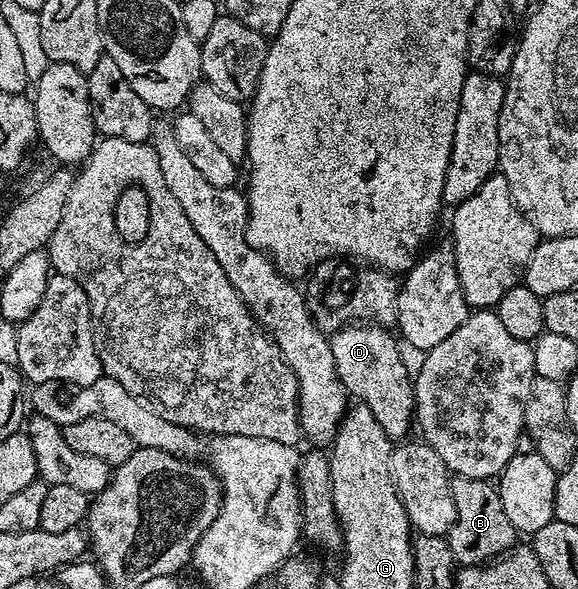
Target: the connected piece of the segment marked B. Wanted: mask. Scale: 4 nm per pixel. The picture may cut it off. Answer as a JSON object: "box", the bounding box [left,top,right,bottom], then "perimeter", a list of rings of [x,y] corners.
{"box":[445,475,516,564],"perimeter":[[[455,475],[451,480],[451,492],[456,517],[445,538],[456,564],[486,563],[516,546],[515,526],[513,521],[509,521],[509,516],[505,514],[505,505],[501,505],[499,488],[494,482]]]}

